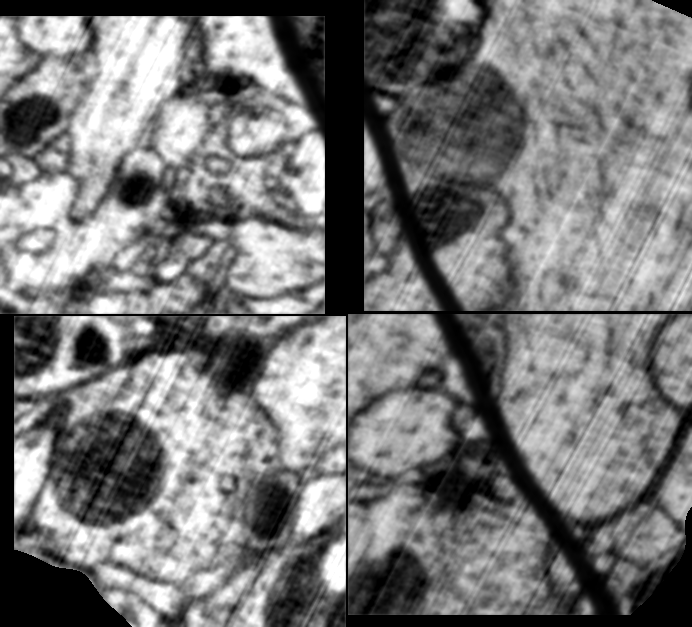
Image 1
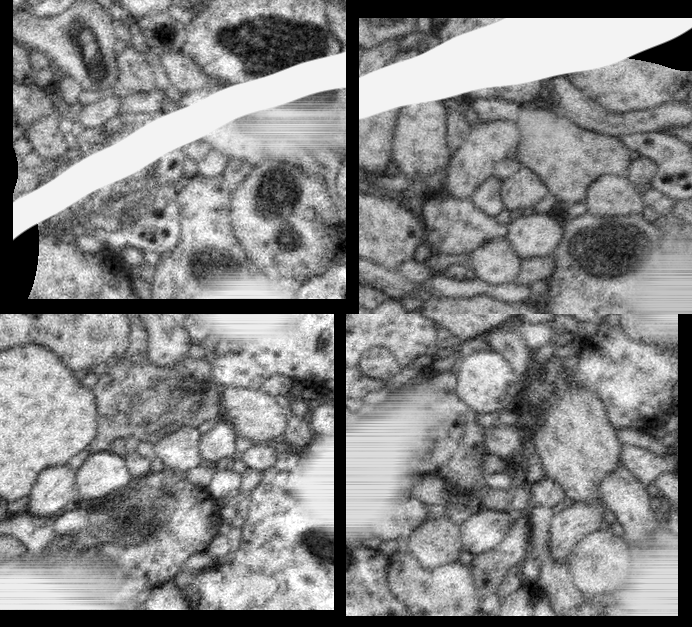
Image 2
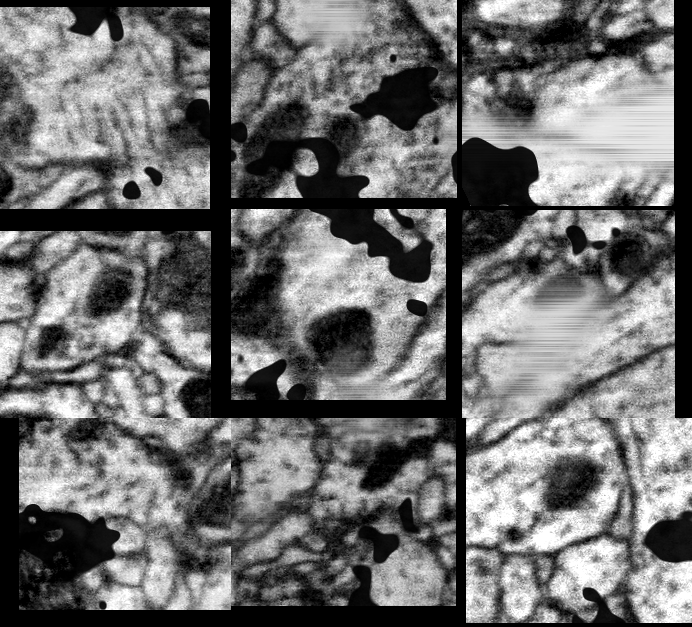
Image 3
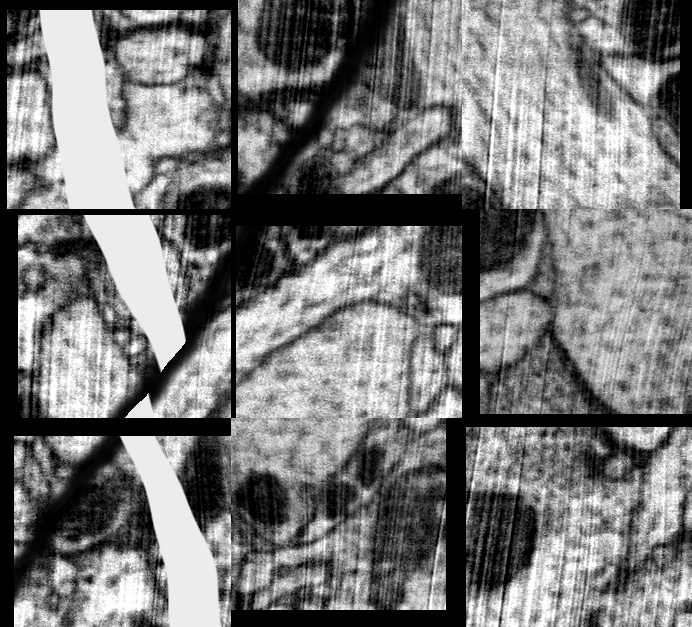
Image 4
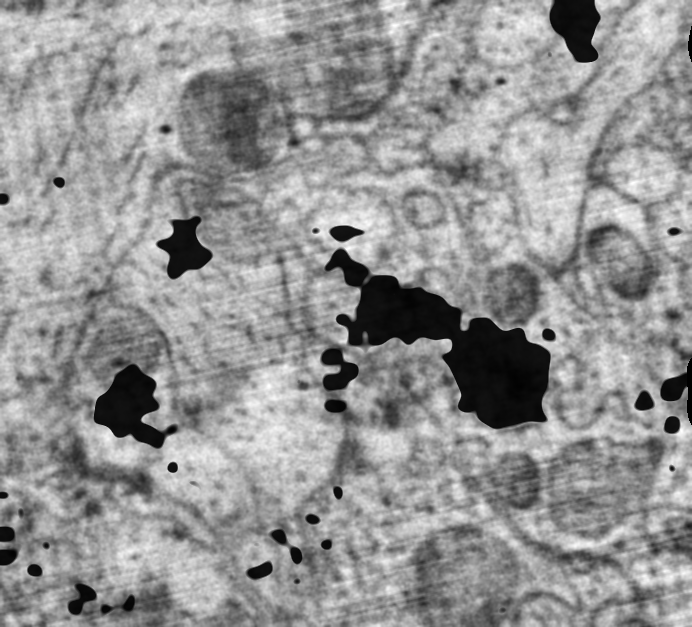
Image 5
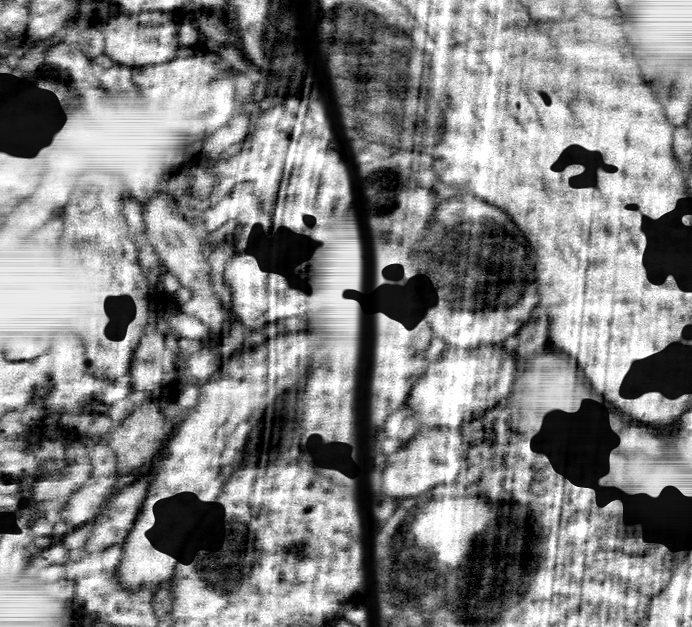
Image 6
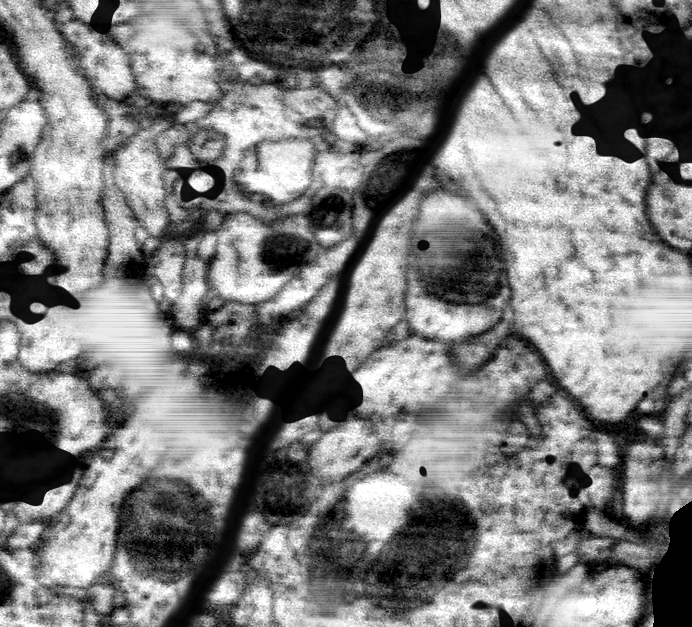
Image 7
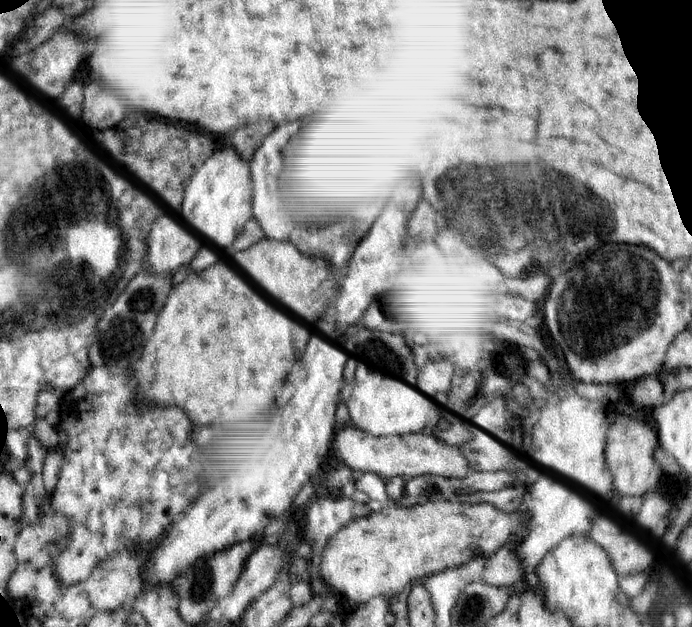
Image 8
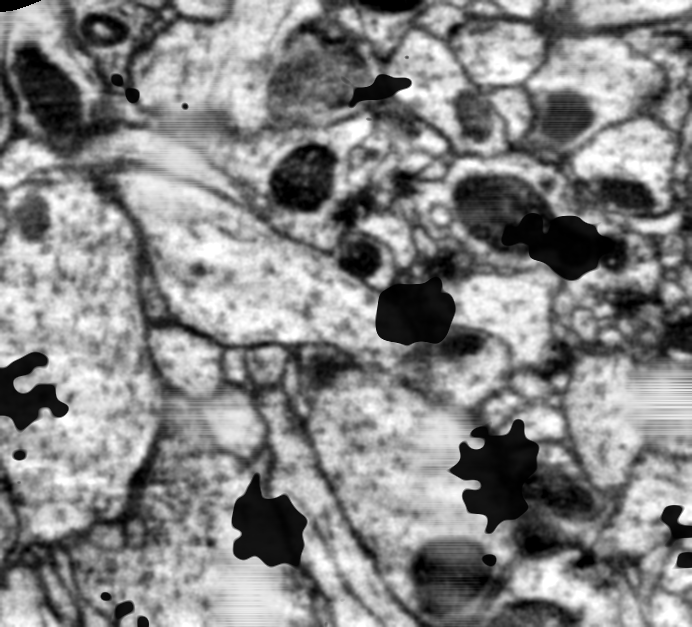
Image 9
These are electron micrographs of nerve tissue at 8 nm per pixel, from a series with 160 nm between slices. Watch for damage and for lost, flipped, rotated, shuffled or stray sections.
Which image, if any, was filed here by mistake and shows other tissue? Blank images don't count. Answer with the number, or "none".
2

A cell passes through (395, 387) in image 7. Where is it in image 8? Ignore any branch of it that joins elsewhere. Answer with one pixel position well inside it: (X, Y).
(215, 205)

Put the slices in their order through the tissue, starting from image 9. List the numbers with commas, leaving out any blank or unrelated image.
9, 3, 4, 8, 6, 7, 1, 5

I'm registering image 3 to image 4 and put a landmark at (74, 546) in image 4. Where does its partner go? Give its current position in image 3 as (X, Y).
(205, 539)

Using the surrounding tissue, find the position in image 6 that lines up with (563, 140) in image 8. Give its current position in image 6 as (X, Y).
(430, 26)

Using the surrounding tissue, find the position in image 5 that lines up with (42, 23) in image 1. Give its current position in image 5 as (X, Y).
(647, 167)

